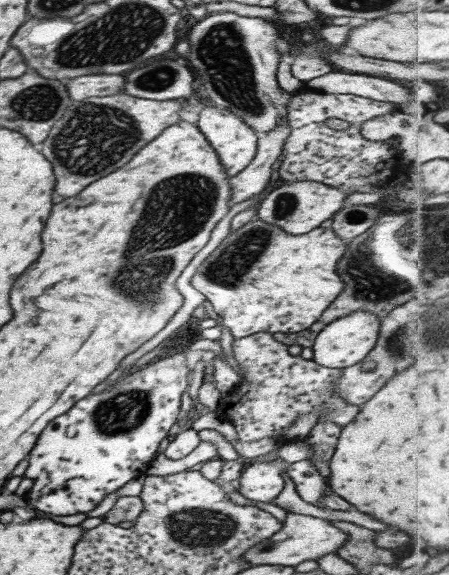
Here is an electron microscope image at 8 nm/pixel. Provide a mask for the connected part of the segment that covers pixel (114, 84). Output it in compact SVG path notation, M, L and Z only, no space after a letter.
M119 74L83 75L68 78L65 83L72 101L83 101L89 97L104 97L122 92L125 77Z

